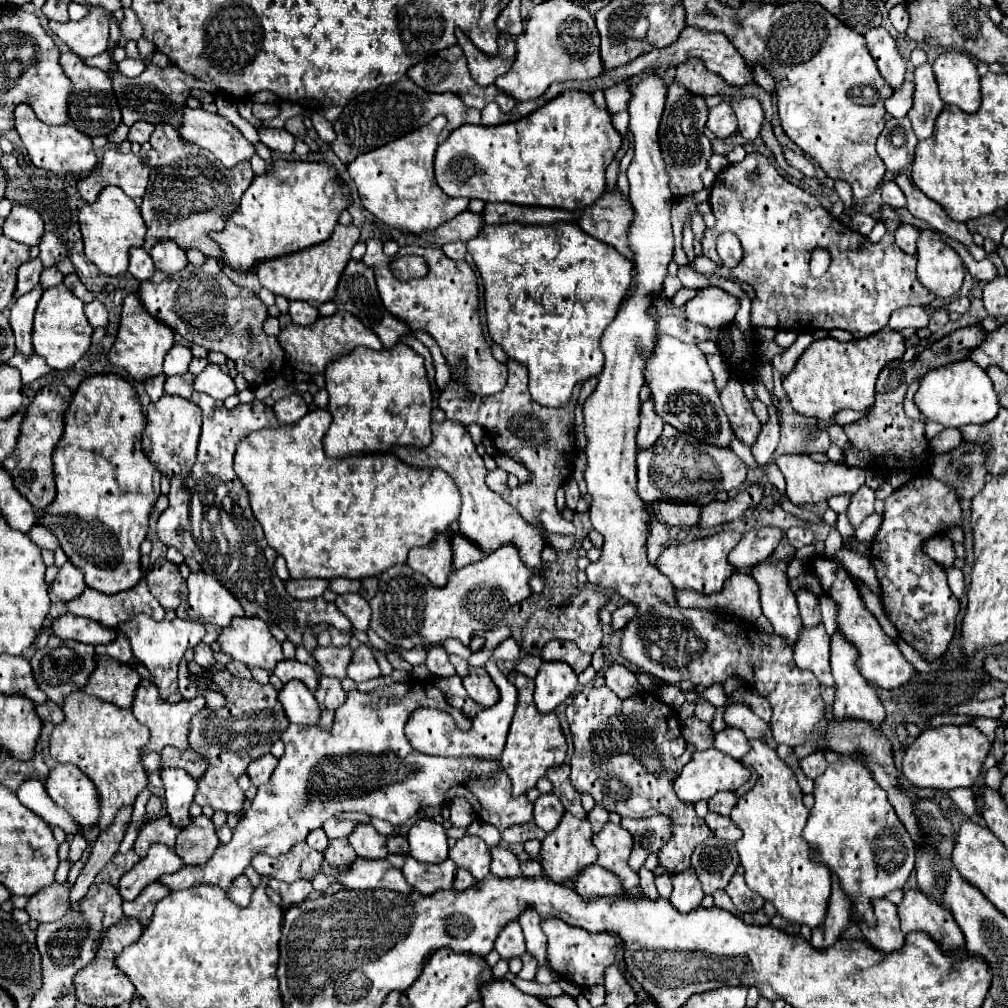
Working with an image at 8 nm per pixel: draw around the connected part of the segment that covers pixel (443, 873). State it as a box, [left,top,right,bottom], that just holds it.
[402,857,456,895]

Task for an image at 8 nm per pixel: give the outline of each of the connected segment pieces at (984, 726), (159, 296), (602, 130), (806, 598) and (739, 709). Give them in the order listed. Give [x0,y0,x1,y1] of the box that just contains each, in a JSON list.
[[974,717,1000,753],[138,257,284,387],[434,91,622,211],[796,587,820,627],[724,703,776,747]]

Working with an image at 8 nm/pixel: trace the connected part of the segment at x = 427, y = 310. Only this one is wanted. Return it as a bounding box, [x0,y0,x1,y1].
[362,239,508,397]

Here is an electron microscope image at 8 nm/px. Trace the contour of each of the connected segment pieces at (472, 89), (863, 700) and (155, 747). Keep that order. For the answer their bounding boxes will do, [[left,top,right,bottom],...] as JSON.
[[406,45,504,109],[830,631,886,727],[132,679,206,753]]

